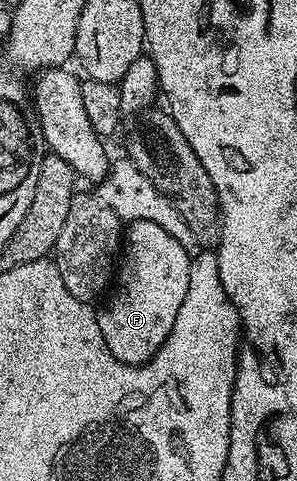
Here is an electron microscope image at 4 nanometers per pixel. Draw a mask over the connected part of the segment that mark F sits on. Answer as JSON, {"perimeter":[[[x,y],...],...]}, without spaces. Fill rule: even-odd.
{"perimeter":[[[137,220],[136,222],[126,223],[125,229],[121,234],[121,257],[117,262],[117,281],[110,291],[110,294],[112,293],[111,299],[103,307],[98,307],[97,310],[99,323],[101,324],[101,336],[105,336],[105,344],[109,348],[109,352],[113,352],[113,356],[117,356],[119,362],[124,362],[130,366],[141,366],[143,363],[151,361],[151,357],[161,348],[161,344],[165,344],[169,332],[173,332],[173,324],[177,320],[177,312],[181,312],[181,303],[185,300],[185,292],[189,292],[192,261],[192,255],[187,254],[185,248],[181,248],[181,244],[177,244],[177,240],[173,236],[169,236],[169,232],[165,232],[165,228],[161,228],[161,224],[153,224],[153,220]]]}

